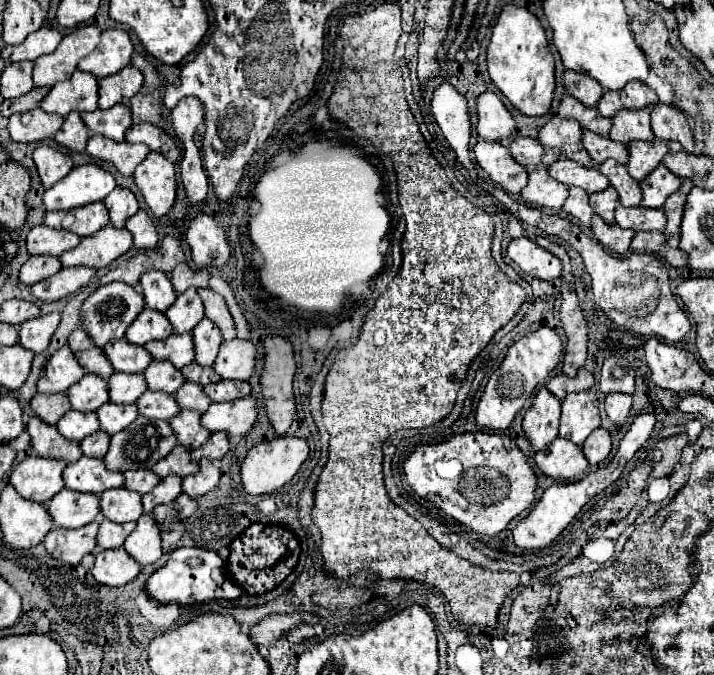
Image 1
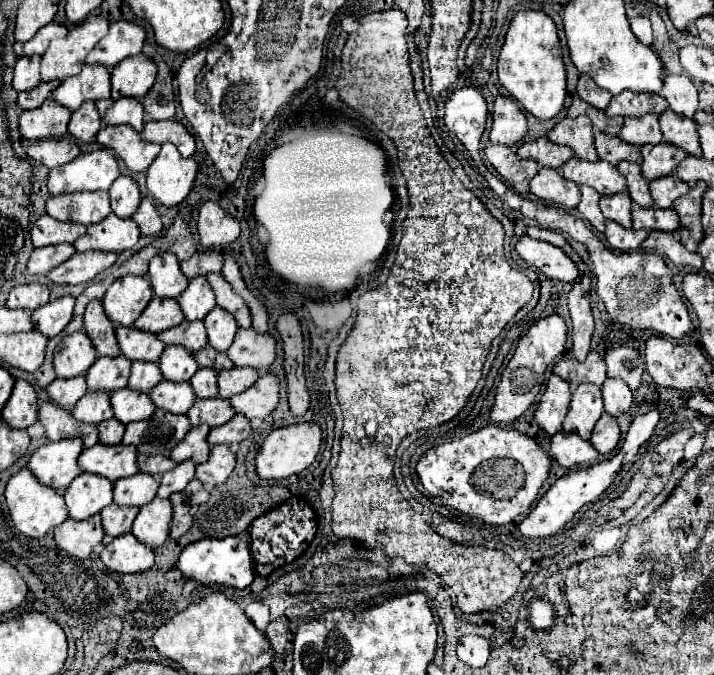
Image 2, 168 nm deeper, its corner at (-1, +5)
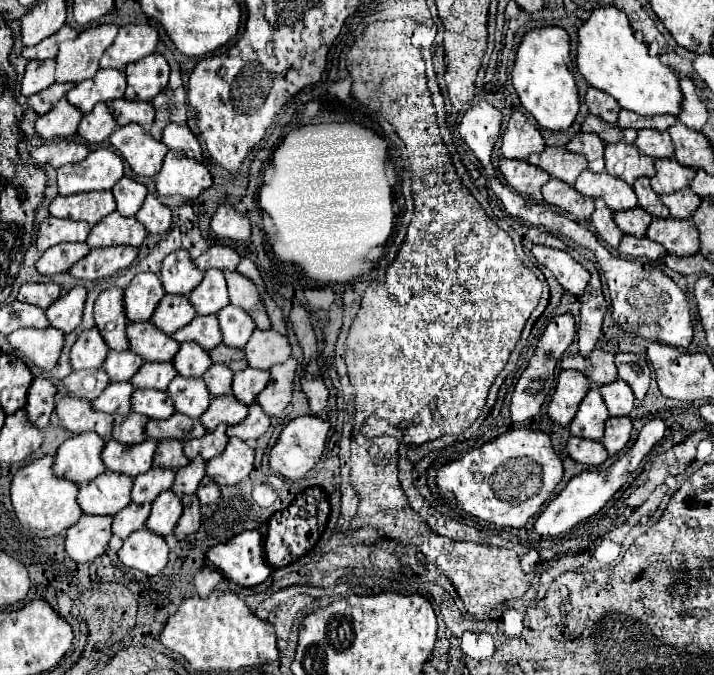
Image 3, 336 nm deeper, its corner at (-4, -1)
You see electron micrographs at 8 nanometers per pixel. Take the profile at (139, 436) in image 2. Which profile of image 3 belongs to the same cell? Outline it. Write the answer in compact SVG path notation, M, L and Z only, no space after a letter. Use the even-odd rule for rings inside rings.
M172 414L166 420L150 420L146 426L148 438L154 440L164 440L164 438L178 438L182 442L192 440L192 438L202 438L206 434L206 428L198 418L190 418L186 414Z

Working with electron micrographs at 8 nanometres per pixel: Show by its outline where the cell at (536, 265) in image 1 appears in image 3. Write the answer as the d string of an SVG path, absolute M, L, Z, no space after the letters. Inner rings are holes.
M534 246L532 254L540 264L544 264L556 276L556 280L568 292L580 296L586 290L590 282L590 272L582 264L578 264L568 252L548 246Z

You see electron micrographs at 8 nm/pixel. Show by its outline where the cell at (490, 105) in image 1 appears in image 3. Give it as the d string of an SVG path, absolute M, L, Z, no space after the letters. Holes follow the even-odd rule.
M514 112L508 128L502 136L502 154L504 158L518 158L518 160L528 160L530 154L538 154L546 148L542 134L538 128L522 114Z

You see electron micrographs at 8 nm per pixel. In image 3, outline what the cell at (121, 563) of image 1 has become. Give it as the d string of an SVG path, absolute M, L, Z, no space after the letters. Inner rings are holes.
M142 528L124 540L118 556L126 566L156 576L168 564L168 552L170 550L164 536Z

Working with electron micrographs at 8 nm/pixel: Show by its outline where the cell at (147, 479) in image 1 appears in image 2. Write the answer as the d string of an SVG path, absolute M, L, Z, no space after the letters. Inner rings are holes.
M141 454L141 456L137 458L137 464L139 464L139 472L151 474L151 476L155 476L155 478L163 476L167 470L171 470L171 468L177 466L173 460L169 460L169 458L163 456L163 454L157 454L157 456L145 456L145 454Z

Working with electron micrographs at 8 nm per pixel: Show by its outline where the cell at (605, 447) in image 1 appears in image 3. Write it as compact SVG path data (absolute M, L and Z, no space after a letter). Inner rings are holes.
M622 416L622 418L608 418L606 420L606 432L604 432L604 448L612 454L618 454L630 440L632 434L632 420L630 416Z

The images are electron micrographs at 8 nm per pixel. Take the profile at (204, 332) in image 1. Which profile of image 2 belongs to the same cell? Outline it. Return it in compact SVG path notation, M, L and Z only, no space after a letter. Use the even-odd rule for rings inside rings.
M215 306L215 308L203 318L203 322L205 322L209 346L211 346L213 350L217 350L217 352L225 352L225 350L231 346L231 342L233 342L233 338L235 338L235 332L239 330L235 318L233 318L227 310Z

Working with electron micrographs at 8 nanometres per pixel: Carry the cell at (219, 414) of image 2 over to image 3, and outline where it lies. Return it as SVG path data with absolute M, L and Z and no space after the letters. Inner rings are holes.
M232 394L212 398L208 410L200 416L206 430L214 430L220 422L226 422L228 426L242 422L248 416L248 406L240 404Z

